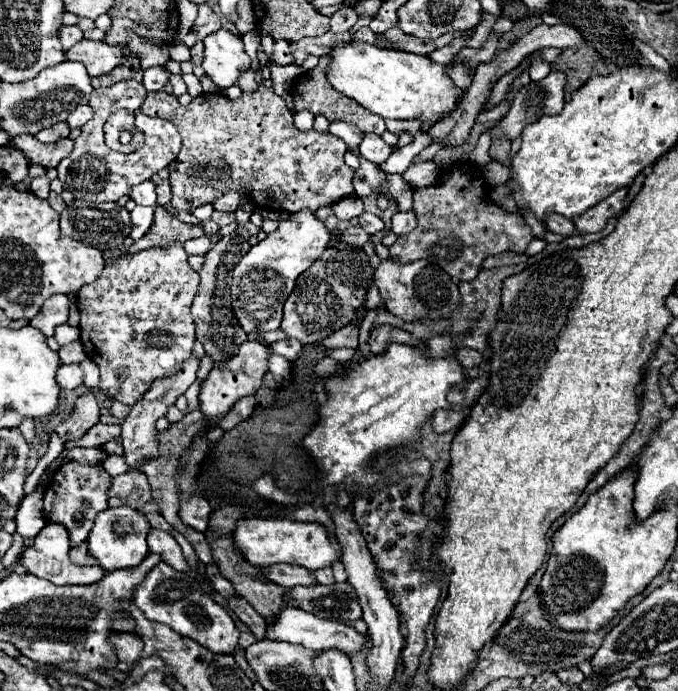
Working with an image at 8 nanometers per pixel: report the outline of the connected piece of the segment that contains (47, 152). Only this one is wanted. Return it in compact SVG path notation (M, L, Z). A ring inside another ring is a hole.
M33 135L13 137L13 139L9 139L7 145L19 149L25 155L27 163L41 165L45 169L57 167L59 161L65 159L71 153L71 149L73 149L73 141L71 139L63 139L63 141L55 141L55 143L47 143L45 145L45 143L35 141Z

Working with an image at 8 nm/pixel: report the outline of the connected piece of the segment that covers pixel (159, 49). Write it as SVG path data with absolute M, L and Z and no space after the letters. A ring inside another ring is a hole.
M131 35L131 43L129 49L133 51L133 55L139 57L141 67L162 66L170 60L169 45L161 45L161 43L151 43L147 39L141 39L137 35Z

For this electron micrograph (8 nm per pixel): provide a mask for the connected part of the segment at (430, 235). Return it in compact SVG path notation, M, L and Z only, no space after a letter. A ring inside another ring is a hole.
M465 161L441 171L435 185L413 191L413 211L417 215L417 229L409 237L399 237L389 247L389 259L411 263L427 259L439 265L455 281L473 281L481 263L489 255L503 251L523 253L531 241L531 229L519 213L507 213L487 197L483 171Z

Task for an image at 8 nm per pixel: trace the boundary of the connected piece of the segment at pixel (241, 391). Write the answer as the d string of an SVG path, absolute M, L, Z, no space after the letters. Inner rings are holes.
M245 341L239 347L239 353L235 357L231 357L231 361L225 361L223 365L215 365L211 369L207 381L201 385L201 393L199 393L199 407L203 409L203 415L207 417L207 421L219 421L219 417L223 417L235 401L257 393L257 389L263 383L265 373L269 371L267 361L269 361L267 347L263 347L257 341Z

